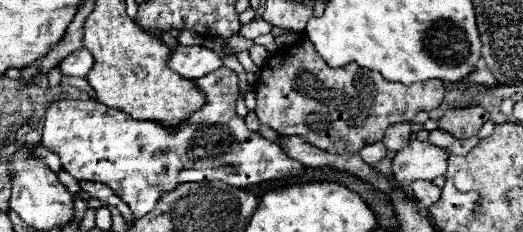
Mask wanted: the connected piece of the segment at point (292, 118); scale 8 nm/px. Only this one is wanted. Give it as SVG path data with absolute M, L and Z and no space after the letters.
M304 38L268 58L256 84L254 112L260 124L270 126L280 136L302 136L308 144L326 152L358 154L364 146L380 142L388 126L410 122L418 112L438 108L442 98L444 84L440 80L406 86L384 80L380 72L364 72L356 64L332 68Z

